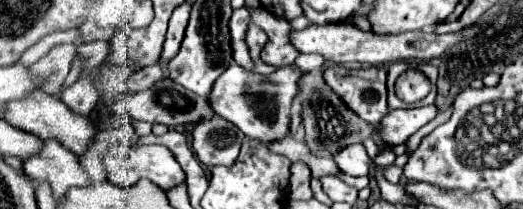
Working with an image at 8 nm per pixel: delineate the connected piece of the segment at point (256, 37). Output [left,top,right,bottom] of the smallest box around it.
[246,23,266,61]

